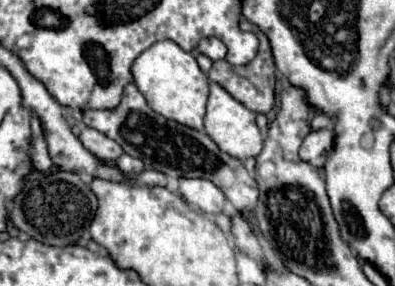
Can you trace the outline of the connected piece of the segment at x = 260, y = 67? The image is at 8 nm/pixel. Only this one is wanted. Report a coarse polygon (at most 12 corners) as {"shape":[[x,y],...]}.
{"shape":[[267,36],[259,38],[257,56],[245,66],[213,62],[209,78],[253,112],[275,104],[275,64]]}

